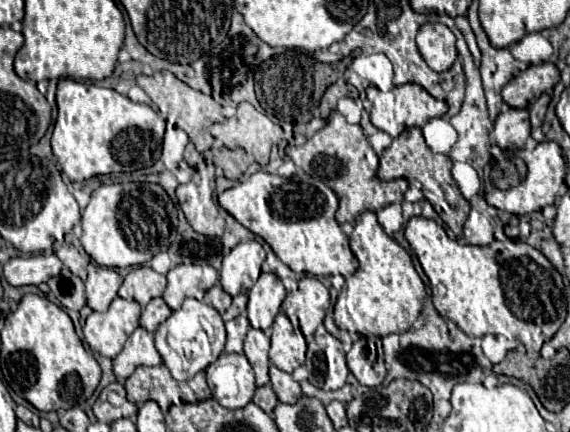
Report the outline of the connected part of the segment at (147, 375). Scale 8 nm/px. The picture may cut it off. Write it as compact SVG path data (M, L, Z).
M164 365L136 367L136 371L124 381L124 387L132 403L142 405L144 401L152 399L160 405L164 413L176 401L196 403L210 397L204 373L198 373L196 377L180 383L170 375L170 371Z

